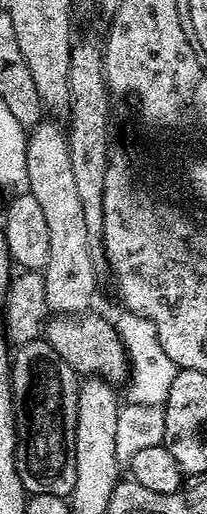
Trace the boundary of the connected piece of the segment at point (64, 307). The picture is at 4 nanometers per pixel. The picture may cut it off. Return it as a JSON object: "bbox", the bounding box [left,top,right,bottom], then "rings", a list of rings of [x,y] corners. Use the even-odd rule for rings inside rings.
{"bbox":[26,119,94,315],"rings":[[[43,119],[26,138],[26,181],[28,192],[40,203],[48,223],[48,263],[44,270],[46,304],[58,315],[82,315],[94,293],[94,257],[84,223],[84,203],[76,191],[68,133],[54,121]]]}

